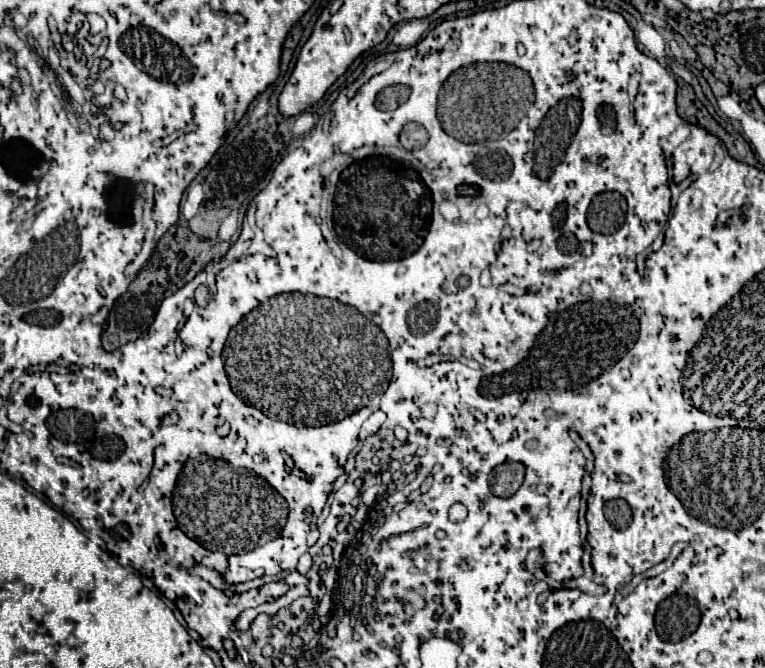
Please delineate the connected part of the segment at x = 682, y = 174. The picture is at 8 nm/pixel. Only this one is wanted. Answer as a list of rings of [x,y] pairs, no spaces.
[[[691,124],[691,134],[689,140],[679,144],[673,154],[673,172],[675,172],[675,182],[679,184],[687,176],[693,174],[693,170],[709,170],[709,164],[713,162],[715,150],[721,144],[717,136],[707,132],[705,128]]]

